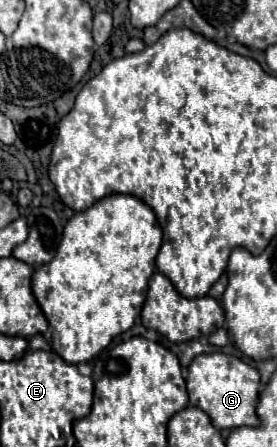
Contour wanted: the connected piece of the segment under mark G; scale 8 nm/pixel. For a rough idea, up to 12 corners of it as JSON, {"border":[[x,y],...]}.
{"border":[[220,351],[194,357],[190,405],[216,429],[258,425],[260,375]]}

